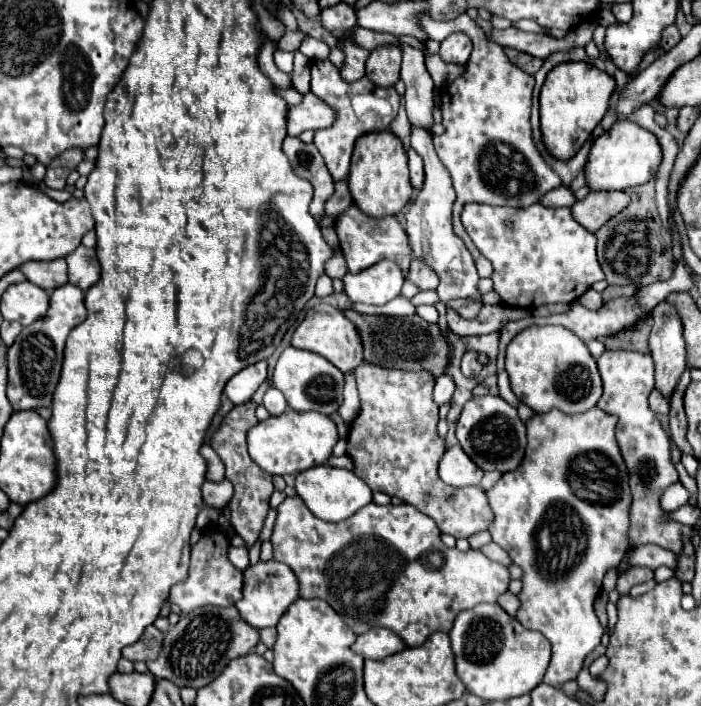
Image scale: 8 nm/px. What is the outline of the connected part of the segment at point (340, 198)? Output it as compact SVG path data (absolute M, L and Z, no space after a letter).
M339 181L339 183L335 183L335 193L325 203L325 215L331 217L335 223L339 219L339 215L343 211L347 211L351 205L353 205L353 201L351 201L351 193L347 189L347 183Z

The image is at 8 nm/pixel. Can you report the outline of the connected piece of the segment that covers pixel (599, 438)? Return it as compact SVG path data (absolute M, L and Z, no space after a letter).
M599 407L573 417L559 413L557 409L549 413L535 413L527 421L529 445L521 465L515 471L503 473L495 487L487 491L487 499L495 515L489 525L489 533L523 571L523 589L517 595L521 607L515 619L525 629L539 631L549 639L553 653L543 681L553 687L561 687L565 681L577 679L585 657L601 643L603 627L595 615L593 603L603 587L603 577L609 569L621 563L627 551L627 509L631 493L627 471L615 441L615 423L617 419L603 413Z

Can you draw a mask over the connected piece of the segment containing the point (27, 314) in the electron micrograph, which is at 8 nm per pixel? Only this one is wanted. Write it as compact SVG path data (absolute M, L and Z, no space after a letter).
M23 281L11 285L1 297L1 313L7 321L17 321L21 325L31 325L43 313L47 313L49 295L45 289Z

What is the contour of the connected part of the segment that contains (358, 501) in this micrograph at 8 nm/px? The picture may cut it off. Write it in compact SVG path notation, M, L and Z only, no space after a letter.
M317 465L299 473L295 477L295 489L297 495L309 507L309 511L323 521L343 521L353 513L357 513L367 503L371 503L371 489L365 481L361 481L353 471L337 469L329 465Z

